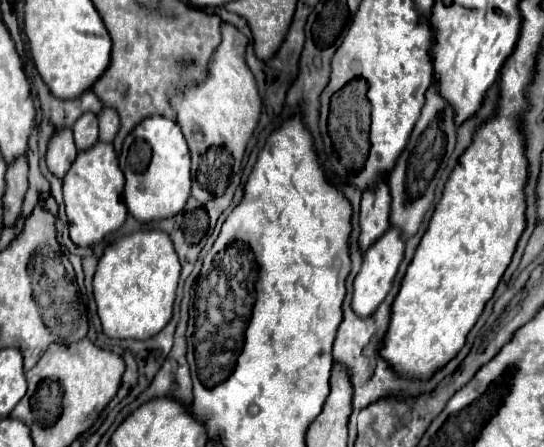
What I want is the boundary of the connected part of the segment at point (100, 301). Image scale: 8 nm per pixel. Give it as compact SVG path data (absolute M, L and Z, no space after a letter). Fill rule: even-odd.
M137 231L109 245L99 259L93 295L103 333L111 339L151 339L173 317L181 265L173 243L163 231Z

